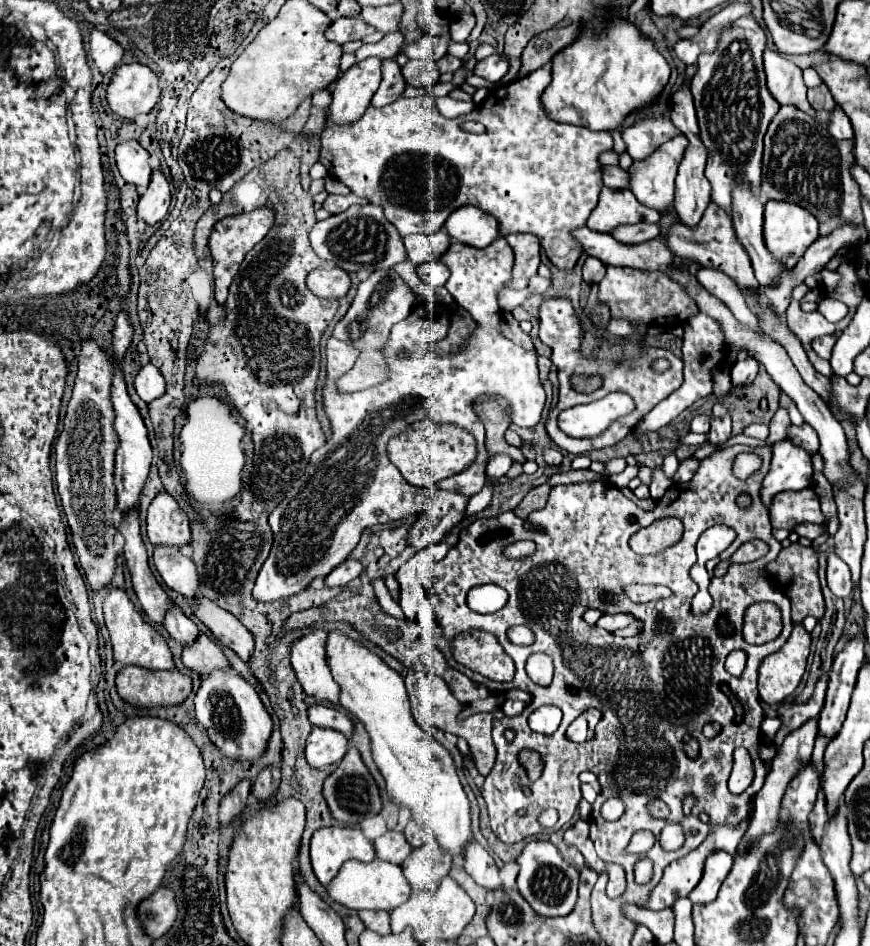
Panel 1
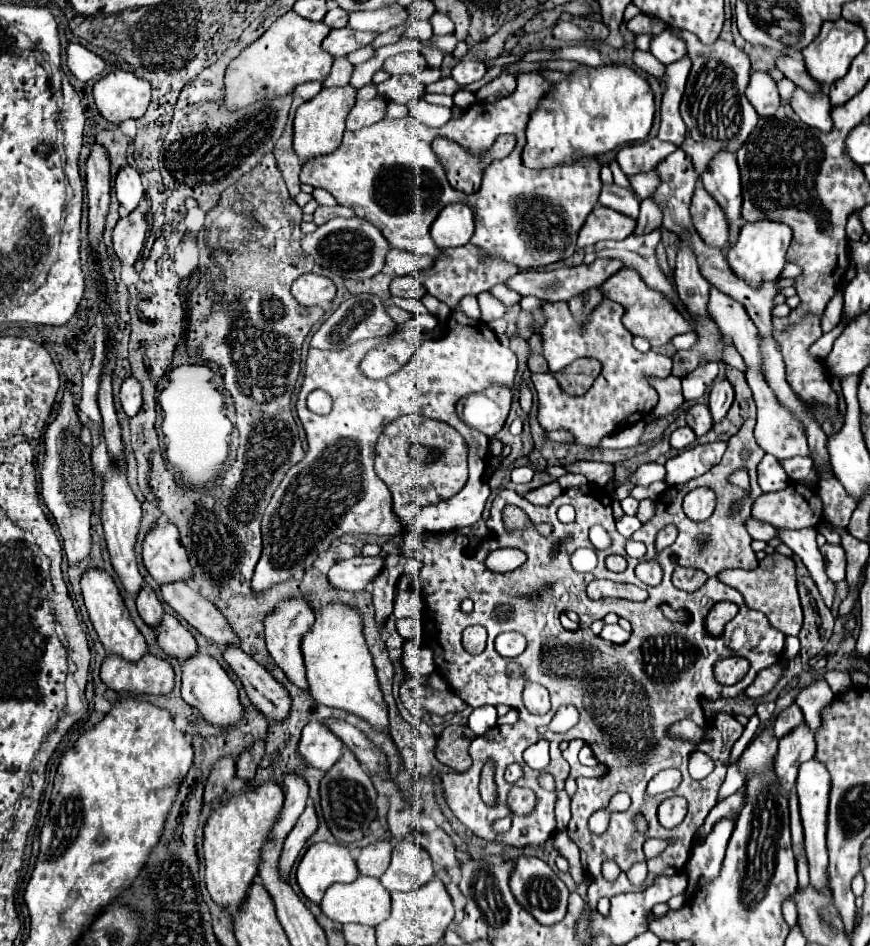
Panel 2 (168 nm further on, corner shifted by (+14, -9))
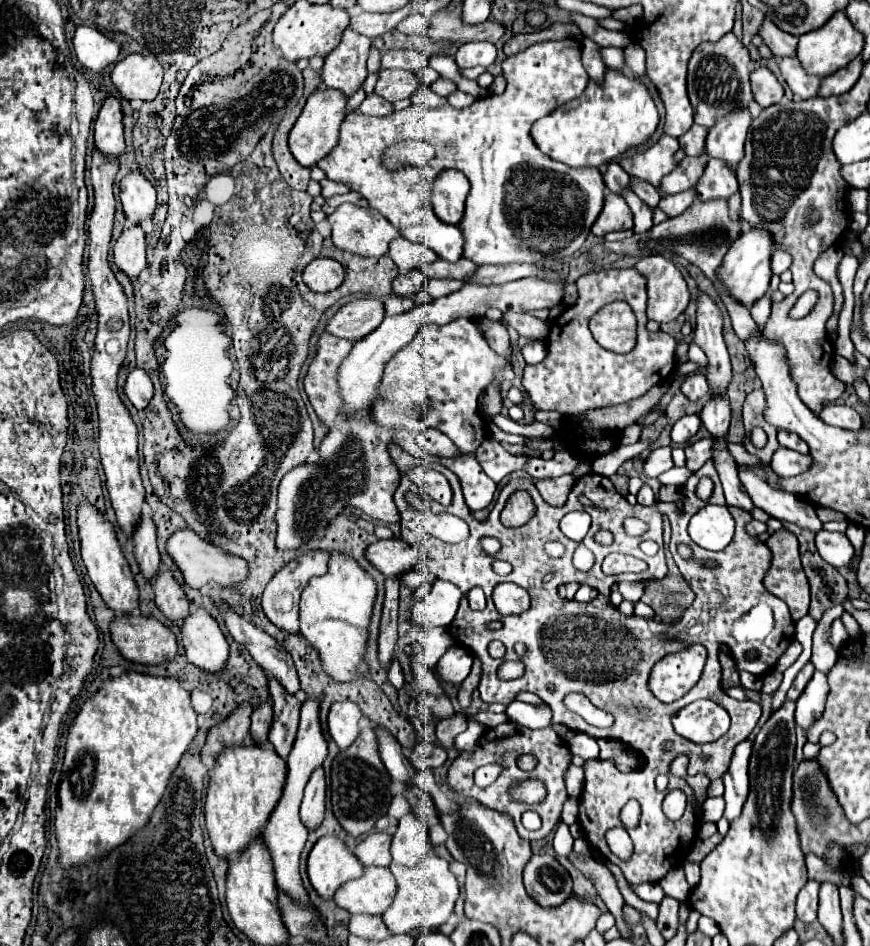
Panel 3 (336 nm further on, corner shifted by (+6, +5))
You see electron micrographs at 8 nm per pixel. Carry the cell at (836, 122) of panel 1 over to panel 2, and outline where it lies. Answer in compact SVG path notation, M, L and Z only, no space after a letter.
M797 89L791 99L791 107L805 125L811 125L821 133L829 133L833 129L833 119L831 119L833 107L827 95L823 93L811 95L803 89Z

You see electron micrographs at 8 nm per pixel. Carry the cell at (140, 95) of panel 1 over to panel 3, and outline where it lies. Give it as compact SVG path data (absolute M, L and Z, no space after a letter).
M133 53L133 55L127 55L123 61L119 61L111 73L111 79L115 83L115 87L119 89L119 93L125 97L125 99L141 99L141 101L153 101L159 93L159 87L161 87L161 81L163 81L163 67L161 63L149 55L139 55L139 53Z

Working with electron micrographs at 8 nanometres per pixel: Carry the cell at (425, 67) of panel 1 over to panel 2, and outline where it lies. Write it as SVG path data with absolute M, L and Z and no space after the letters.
M391 75L387 81L377 85L379 95L383 99L395 101L395 103L413 103L415 99L423 97L425 89L413 75Z

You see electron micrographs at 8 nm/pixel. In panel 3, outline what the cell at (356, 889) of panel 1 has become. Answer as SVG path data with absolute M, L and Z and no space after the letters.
M365 867L359 879L341 885L335 903L349 913L383 915L393 903L395 889L395 879L387 867Z

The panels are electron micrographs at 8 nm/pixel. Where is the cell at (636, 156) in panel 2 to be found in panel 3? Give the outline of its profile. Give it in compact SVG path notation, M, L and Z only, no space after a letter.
M663 135L661 141L657 141L653 147L649 147L647 151L639 153L639 155L631 155L631 157L623 157L621 159L621 167L631 175L631 177L637 177L637 179L643 179L647 183L651 183L657 193L661 197L665 197L663 189L659 187L661 179L671 173L679 163L675 161L675 153L679 149L679 143L677 139L669 137L669 135Z

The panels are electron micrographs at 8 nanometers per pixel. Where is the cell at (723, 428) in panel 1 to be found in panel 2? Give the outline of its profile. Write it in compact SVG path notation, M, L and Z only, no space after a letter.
M695 405L687 411L687 425L695 431L697 437L703 437L713 427L713 417L709 415L707 405Z

